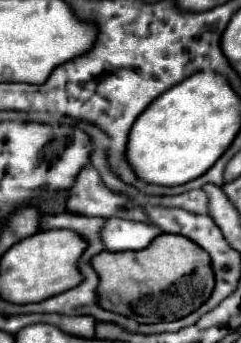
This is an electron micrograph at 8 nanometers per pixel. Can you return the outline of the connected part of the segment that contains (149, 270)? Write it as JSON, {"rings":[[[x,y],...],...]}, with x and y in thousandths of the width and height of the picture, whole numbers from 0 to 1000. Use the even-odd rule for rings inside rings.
{"rings":[[[668,682],[610,723],[568,735],[419,735],[378,752],[378,776],[411,805],[411,892],[485,915],[519,915],[535,910],[535,886],[552,875],[676,851],[751,805],[793,799],[817,776],[867,776],[867,746],[842,723],[759,688]]]}

